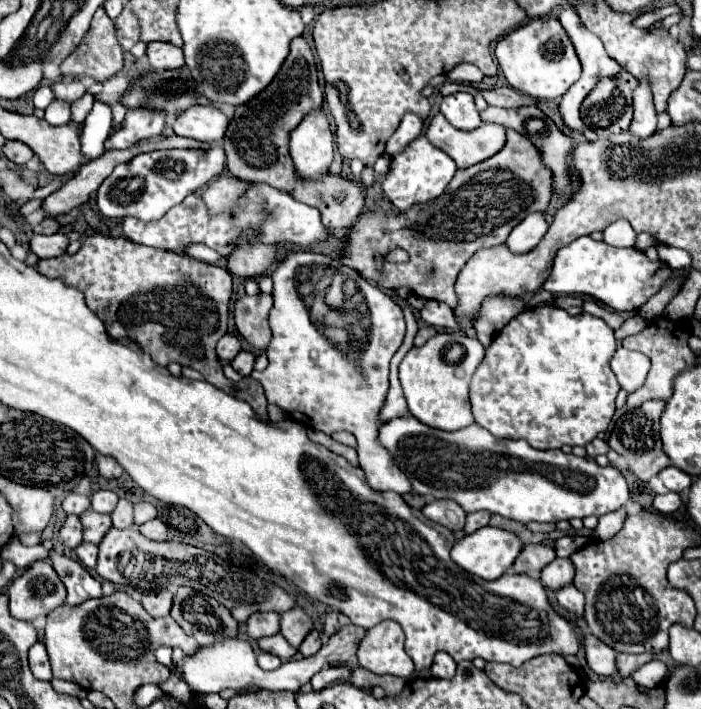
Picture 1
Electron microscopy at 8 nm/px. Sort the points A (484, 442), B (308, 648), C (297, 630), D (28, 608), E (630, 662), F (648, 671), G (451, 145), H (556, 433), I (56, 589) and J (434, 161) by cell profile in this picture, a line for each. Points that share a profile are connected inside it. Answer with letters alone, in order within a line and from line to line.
A
B
C
D I
E
F
G
H
J

